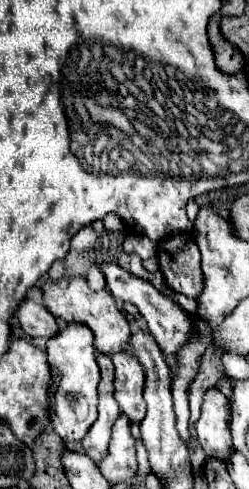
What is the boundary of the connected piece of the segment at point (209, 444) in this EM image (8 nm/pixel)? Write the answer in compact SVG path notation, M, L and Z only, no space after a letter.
M217 388L205 392L201 418L195 428L207 456L223 462L231 458L231 404Z

